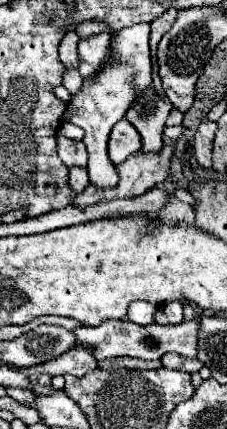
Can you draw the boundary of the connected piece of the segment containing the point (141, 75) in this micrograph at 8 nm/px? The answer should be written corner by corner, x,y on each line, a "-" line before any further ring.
136,24
130,28
124,28
116,36
112,36
112,64
108,64
104,70
98,72
98,76
90,82
84,82
84,88
80,94
72,96
72,118
70,122
80,126
86,136
84,144
88,148
88,174
90,184
96,190
116,188
120,176
116,172
116,166
112,164
108,156
108,136
112,126
122,119
132,104
138,99
138,94
152,84
152,66
150,66
150,46
148,46
148,34
150,24

